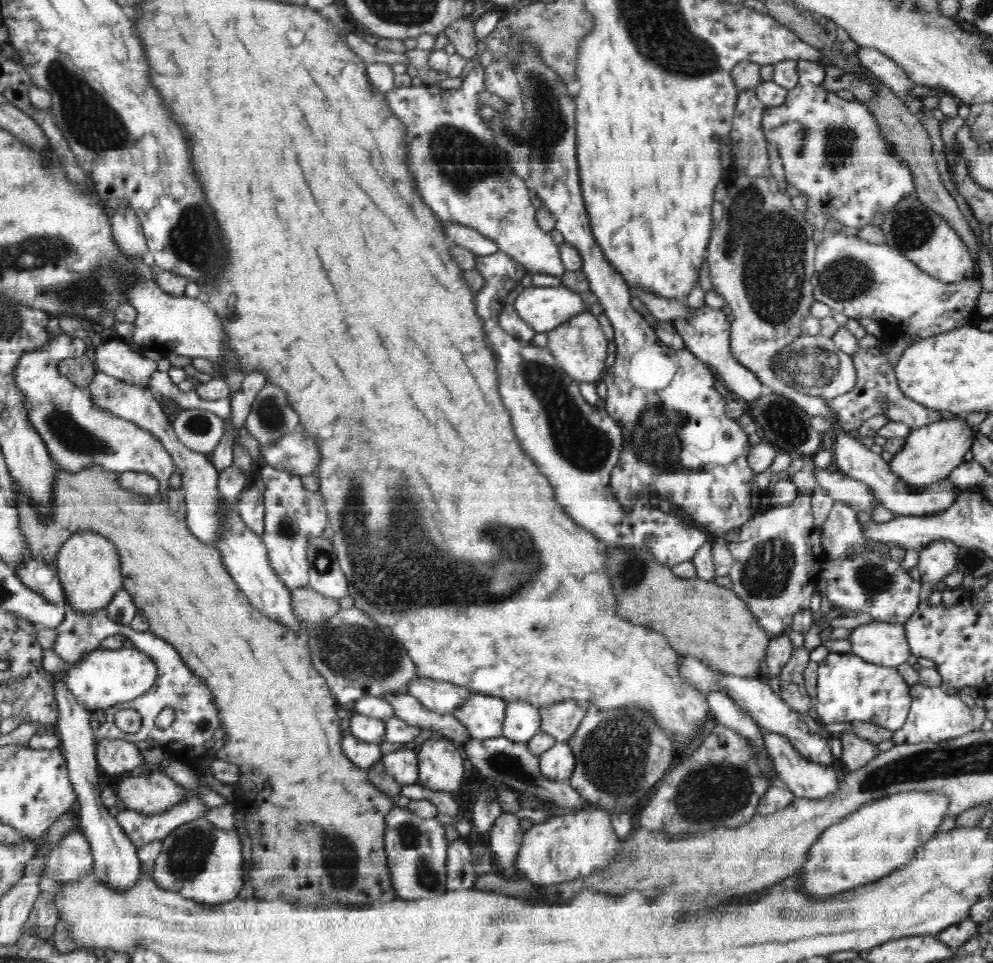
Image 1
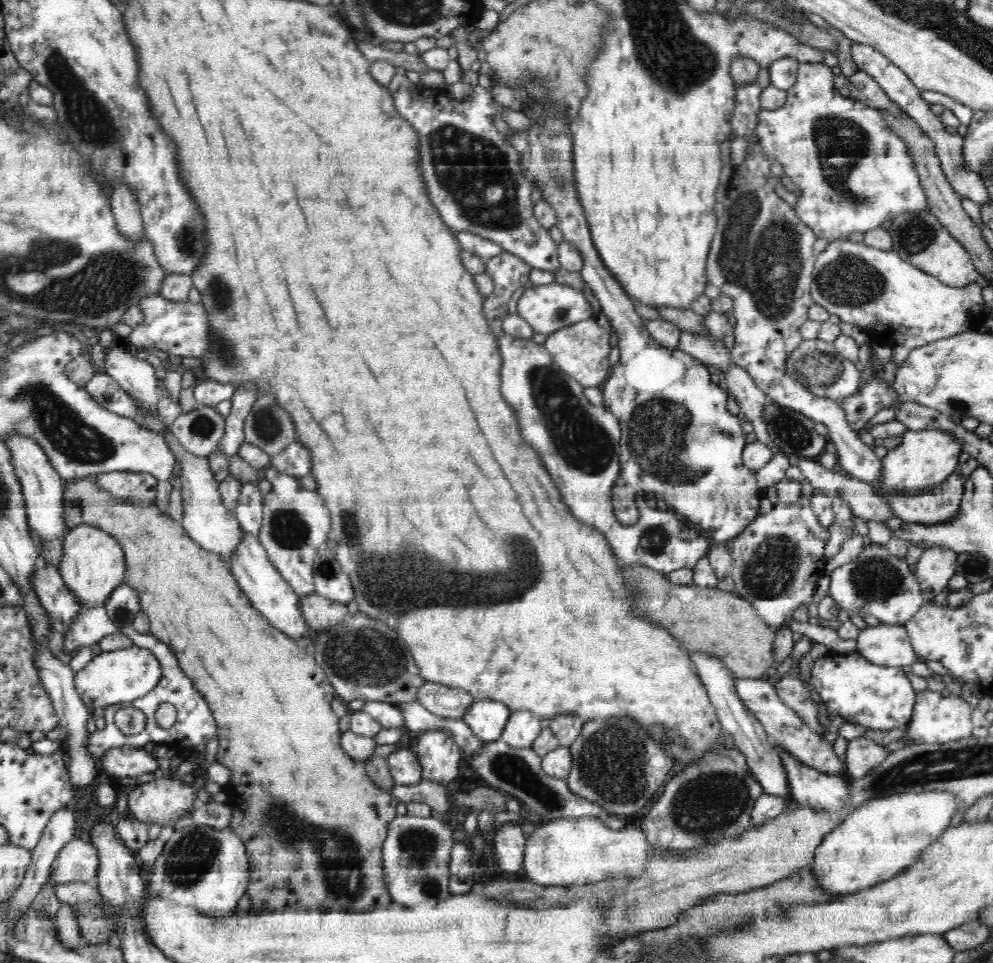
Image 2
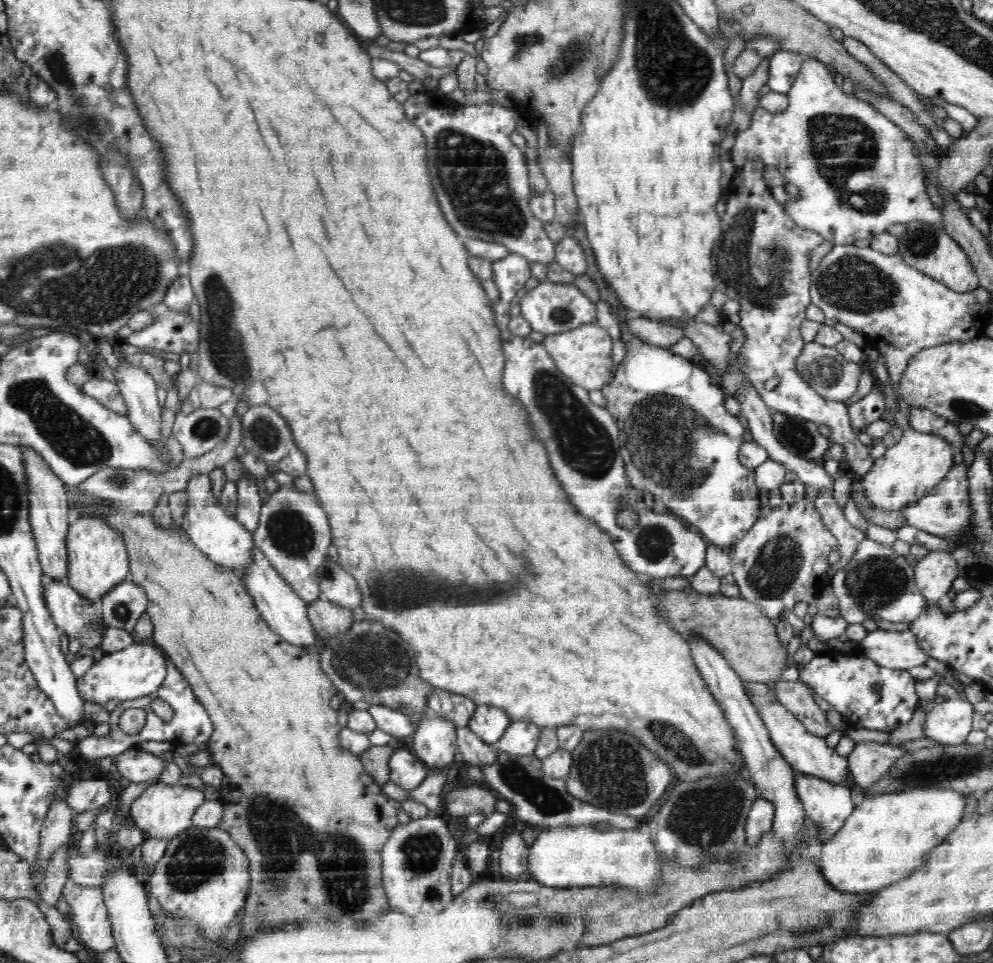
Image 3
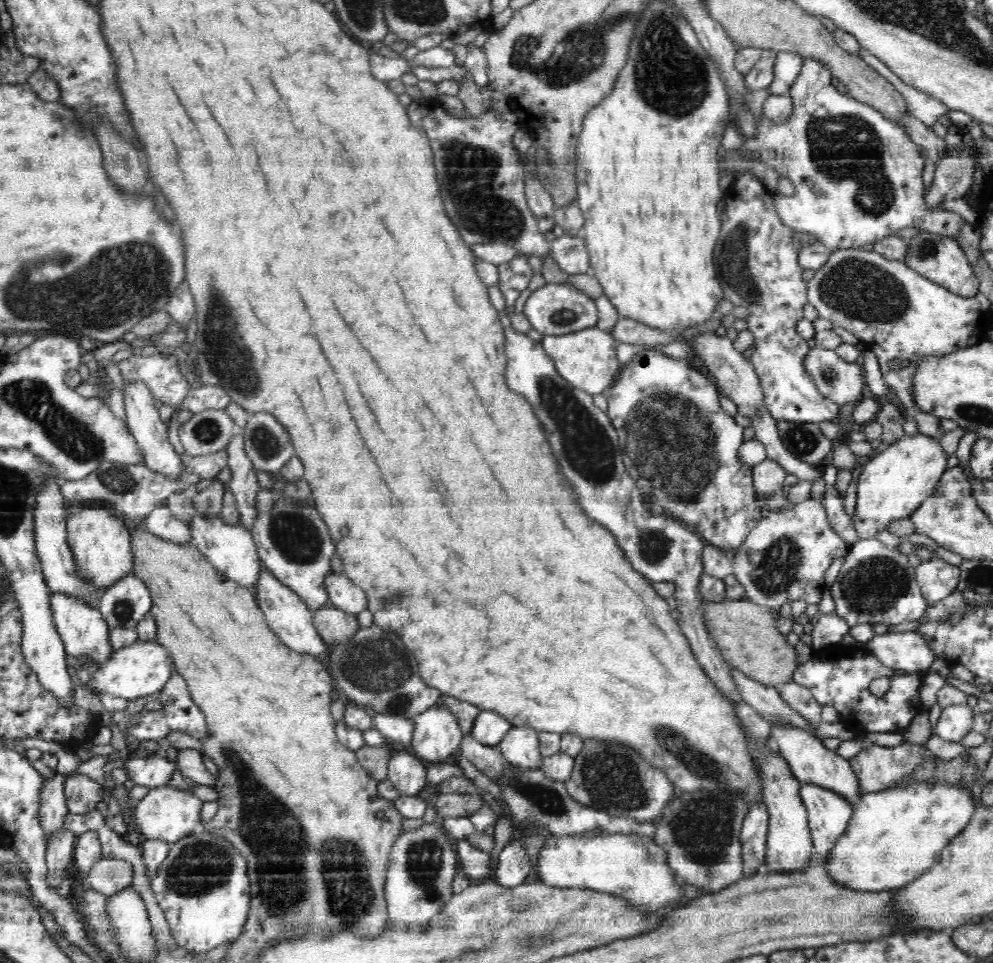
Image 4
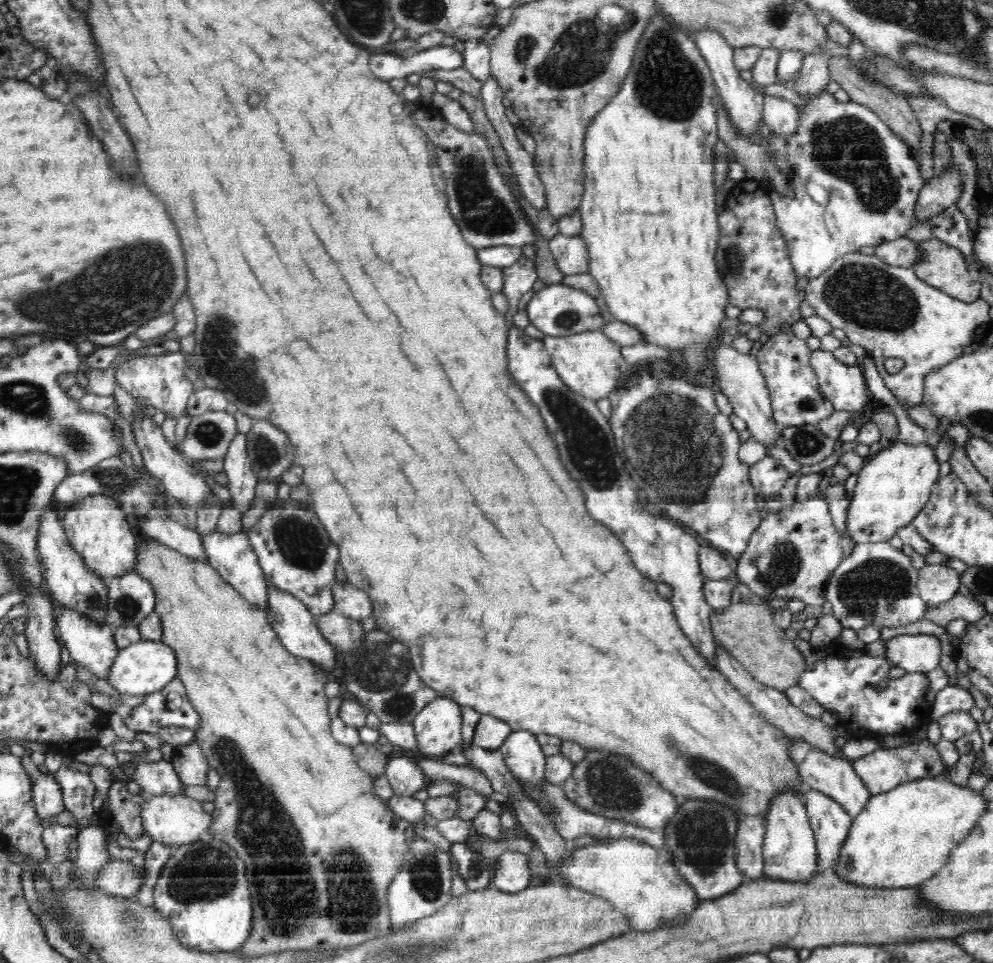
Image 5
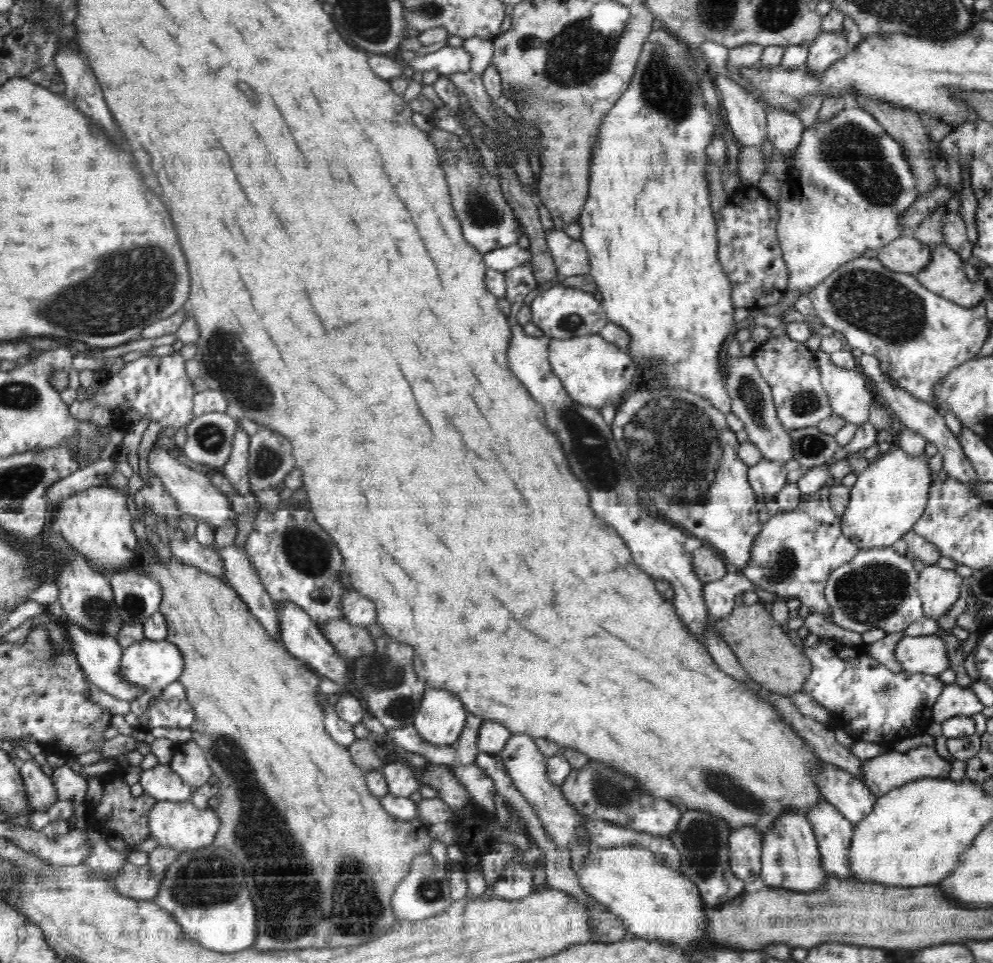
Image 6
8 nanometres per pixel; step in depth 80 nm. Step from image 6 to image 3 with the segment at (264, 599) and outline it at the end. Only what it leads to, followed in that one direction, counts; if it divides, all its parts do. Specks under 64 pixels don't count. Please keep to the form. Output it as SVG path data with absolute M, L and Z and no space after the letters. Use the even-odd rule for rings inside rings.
M194 474L186 486L186 493L188 493L188 504L180 524L182 529L206 556L242 577L244 570L250 566L251 549L255 546L253 533L246 530L238 519L224 512L218 503L218 498L211 493L211 480L206 474Z

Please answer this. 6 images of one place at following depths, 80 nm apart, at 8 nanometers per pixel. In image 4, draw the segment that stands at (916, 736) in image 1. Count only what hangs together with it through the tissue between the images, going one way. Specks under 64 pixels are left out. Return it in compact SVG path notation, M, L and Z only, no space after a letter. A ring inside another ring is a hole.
M967 704L944 706L935 727L935 734L950 742L961 742L973 730L975 712Z

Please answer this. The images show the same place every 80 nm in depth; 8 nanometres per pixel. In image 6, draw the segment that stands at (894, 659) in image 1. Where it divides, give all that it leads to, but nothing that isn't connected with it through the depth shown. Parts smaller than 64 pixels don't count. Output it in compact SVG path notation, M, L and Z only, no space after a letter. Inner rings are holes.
M937 635L902 637L895 647L895 658L909 673L936 676L950 666L945 642Z

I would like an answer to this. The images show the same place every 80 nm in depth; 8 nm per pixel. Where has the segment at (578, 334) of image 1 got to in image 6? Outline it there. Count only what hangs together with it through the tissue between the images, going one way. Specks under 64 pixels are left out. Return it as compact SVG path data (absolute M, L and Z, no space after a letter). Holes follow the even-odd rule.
M598 333L571 337L570 340L551 339L549 363L554 375L560 378L566 392L578 404L592 405L600 411L602 406L617 405L618 398L633 387L640 374L639 369L626 350L606 341Z

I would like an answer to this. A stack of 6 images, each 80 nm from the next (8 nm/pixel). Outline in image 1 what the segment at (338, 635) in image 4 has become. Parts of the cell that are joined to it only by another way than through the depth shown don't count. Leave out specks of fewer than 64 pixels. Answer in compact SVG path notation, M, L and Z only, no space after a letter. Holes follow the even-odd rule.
M310 586L291 591L294 615L308 625L329 620L341 608L336 598L316 593Z

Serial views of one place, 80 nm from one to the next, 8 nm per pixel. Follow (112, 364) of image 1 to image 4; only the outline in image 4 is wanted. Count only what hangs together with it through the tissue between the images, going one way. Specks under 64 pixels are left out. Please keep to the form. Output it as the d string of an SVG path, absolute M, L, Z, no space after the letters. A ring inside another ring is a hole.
M126 380L124 406L126 414L126 423L128 429L137 438L138 446L141 446L145 452L144 464L154 472L167 476L170 480L178 480L184 474L184 463L182 456L177 454L170 445L167 433L167 427L164 421L160 420L158 409L156 408L156 400L152 396L150 389L138 380Z

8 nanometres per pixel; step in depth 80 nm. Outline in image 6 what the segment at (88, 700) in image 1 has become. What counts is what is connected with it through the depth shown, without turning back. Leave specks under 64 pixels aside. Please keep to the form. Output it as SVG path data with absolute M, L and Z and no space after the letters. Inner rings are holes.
M144 639L142 642L123 648L117 674L121 676L127 686L134 686L139 690L162 691L169 684L179 680L182 674L183 660L178 647L166 641Z

